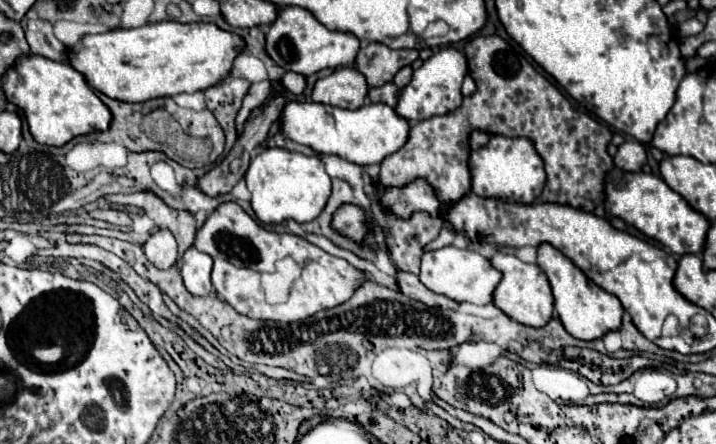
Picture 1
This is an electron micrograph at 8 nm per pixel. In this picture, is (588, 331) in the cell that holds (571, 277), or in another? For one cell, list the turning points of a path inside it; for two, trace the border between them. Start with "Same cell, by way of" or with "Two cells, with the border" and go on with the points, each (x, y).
Same cell, by way of (575, 301)

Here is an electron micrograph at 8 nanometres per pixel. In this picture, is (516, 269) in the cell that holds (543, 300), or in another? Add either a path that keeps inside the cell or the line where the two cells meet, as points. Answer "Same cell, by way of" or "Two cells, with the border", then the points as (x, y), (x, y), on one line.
Same cell, by way of (527, 286)

